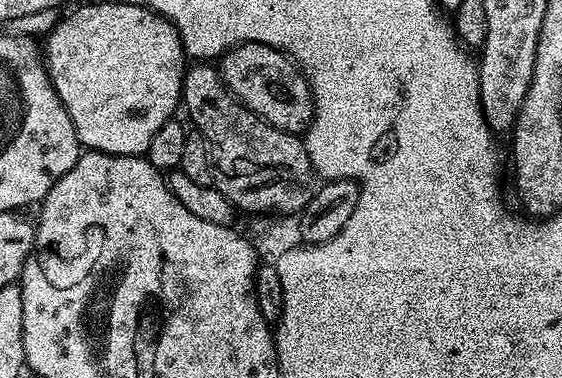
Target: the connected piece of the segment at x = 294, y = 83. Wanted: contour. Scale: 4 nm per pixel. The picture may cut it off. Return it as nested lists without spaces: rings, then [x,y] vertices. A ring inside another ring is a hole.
[[[246,42],[240,46],[235,45],[233,49],[226,51],[218,59],[217,69],[231,95],[259,118],[265,119],[271,126],[298,135],[308,129],[314,114],[313,91],[309,88],[307,77],[304,76],[303,71],[282,50],[269,48],[265,42]]]

